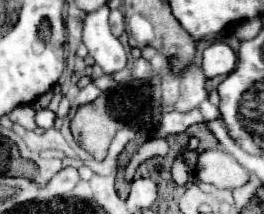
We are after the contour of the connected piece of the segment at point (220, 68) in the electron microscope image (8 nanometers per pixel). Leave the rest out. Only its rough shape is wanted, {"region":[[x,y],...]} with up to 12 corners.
{"region":[[217,40],[203,52],[207,78],[227,76],[237,62],[229,44]]}

